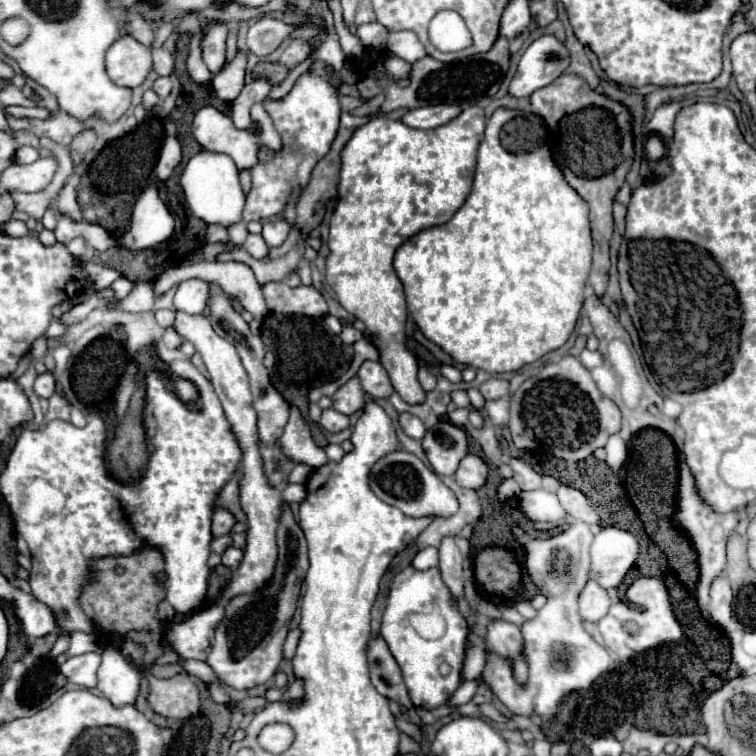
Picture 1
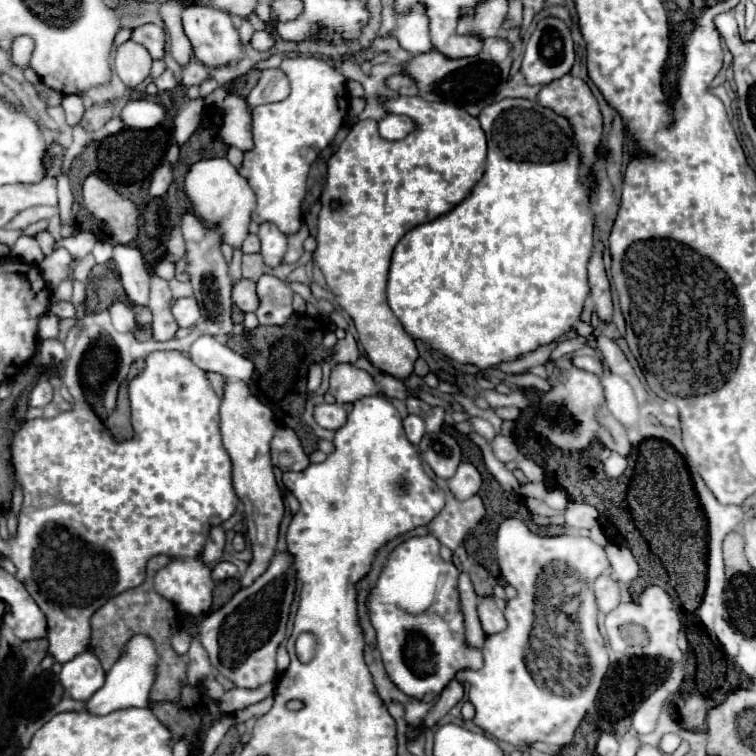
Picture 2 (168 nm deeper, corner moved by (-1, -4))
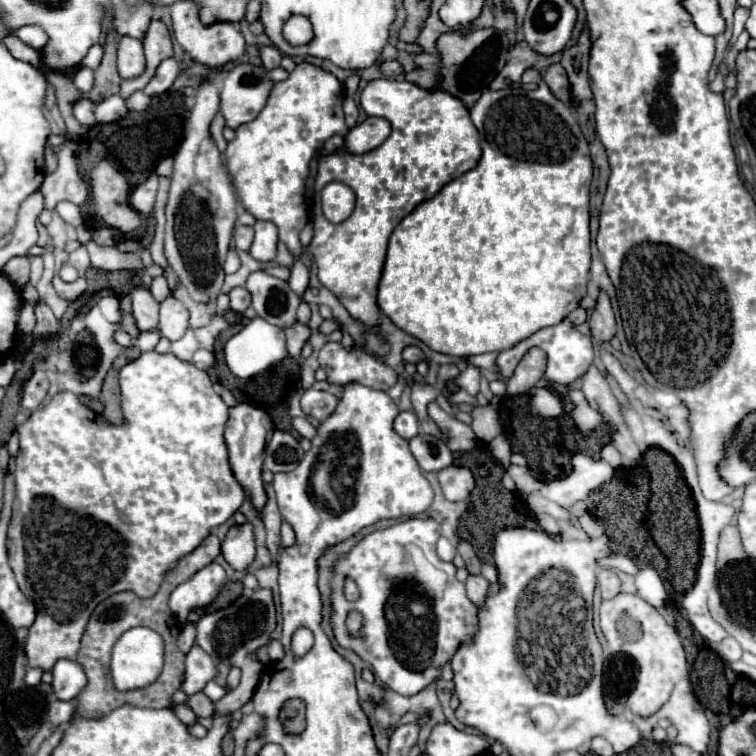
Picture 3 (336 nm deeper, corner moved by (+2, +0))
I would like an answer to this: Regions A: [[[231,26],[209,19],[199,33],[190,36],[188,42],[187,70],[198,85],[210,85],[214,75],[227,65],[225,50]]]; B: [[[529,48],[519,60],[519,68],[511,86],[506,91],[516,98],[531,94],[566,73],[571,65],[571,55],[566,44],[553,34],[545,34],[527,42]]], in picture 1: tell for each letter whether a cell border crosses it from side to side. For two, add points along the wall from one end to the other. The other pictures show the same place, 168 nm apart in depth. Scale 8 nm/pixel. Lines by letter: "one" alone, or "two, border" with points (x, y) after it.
A: two, border (199, 32), (199, 50), (202, 61), (213, 75)
B: one

